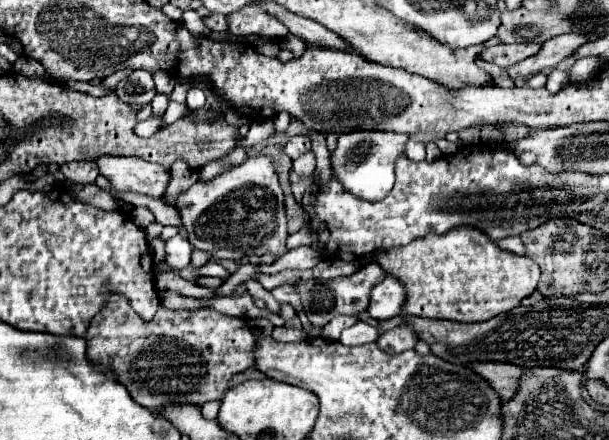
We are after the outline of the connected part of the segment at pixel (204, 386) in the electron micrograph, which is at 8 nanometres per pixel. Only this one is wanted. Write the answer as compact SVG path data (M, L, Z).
M123 298L111 300L89 324L89 330L85 334L89 348L87 356L95 364L103 364L107 370L115 374L115 380L121 382L131 398L149 408L151 412L161 412L167 404L193 404L203 406L209 400L221 400L227 392L229 380L245 372L255 364L255 348L257 348L257 336L249 330L249 324L245 318L227 316L213 308L201 308L201 310L169 310L161 306L157 314L151 320L143 320L139 314L135 314Z

